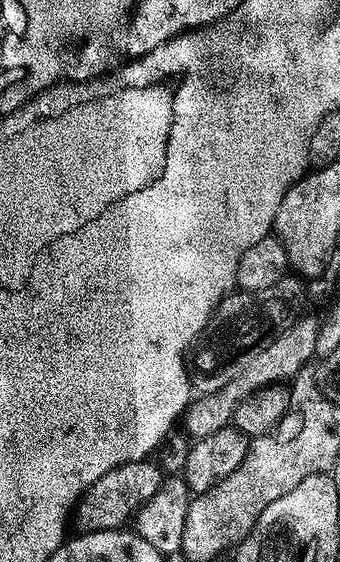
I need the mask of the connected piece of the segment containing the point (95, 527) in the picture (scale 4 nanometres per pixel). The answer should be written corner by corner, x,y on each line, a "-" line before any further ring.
150,459
133,461
108,471
108,475
102,475
96,483
92,483
92,487
88,487
86,494
78,501
77,528
83,533
123,528
137,514
139,507
148,499
152,499
156,491
160,491
163,480
164,474
160,465

